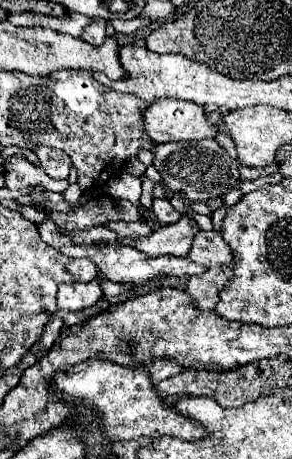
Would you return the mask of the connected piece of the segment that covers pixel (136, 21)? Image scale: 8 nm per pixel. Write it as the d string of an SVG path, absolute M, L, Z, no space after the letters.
M133 18L133 20L115 19L109 23L119 34L133 34L133 32L139 30L139 28L151 26L153 20L149 20L149 18Z

